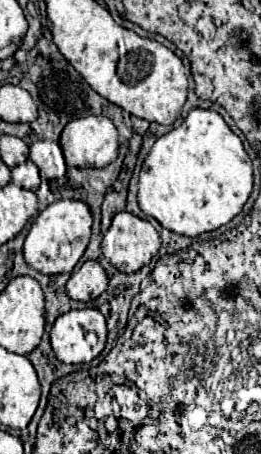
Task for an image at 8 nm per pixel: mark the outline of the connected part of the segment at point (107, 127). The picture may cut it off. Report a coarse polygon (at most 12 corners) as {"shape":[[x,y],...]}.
{"shape":[[106,116],[70,120],[60,136],[66,164],[104,168],[118,154]]}

